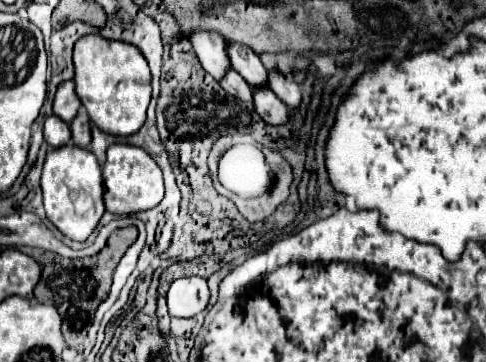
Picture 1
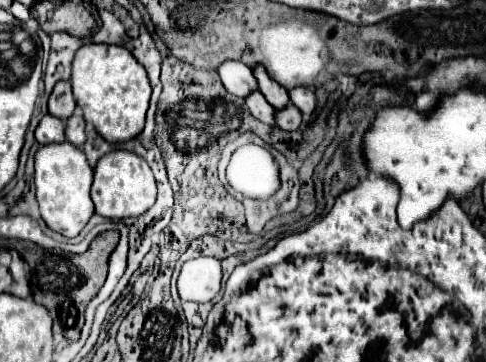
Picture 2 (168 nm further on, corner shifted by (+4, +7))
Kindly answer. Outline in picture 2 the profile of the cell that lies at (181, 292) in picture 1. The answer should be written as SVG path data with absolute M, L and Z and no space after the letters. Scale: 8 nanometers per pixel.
M197 257L183 263L177 279L177 293L183 303L185 301L207 303L219 293L219 287L221 287L219 259Z

